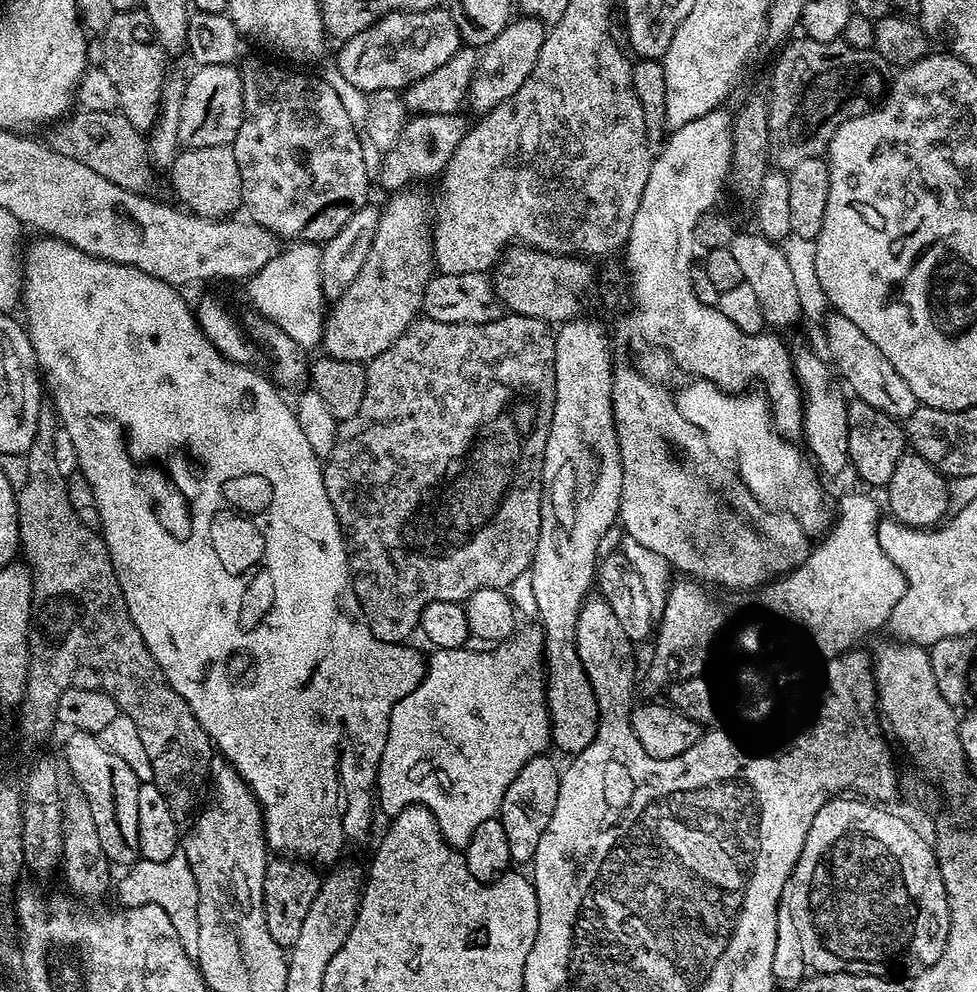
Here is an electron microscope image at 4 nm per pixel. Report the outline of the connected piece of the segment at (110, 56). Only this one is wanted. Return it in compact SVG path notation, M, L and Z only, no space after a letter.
M142 10L113 12L104 28L102 39L102 67L114 86L116 108L121 116L142 134L156 124L160 115L160 96L164 93L164 56L166 49L156 40L150 18Z

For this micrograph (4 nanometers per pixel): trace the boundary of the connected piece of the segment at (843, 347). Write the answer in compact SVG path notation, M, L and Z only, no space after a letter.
M833 311L823 321L822 328L828 339L831 363L838 376L840 371L841 378L848 383L851 395L866 402L866 406L874 406L874 410L882 410L882 414L901 422L907 421L909 414L918 407L918 401L914 398L914 390L906 386L906 378L902 378L902 374L890 366L890 358L886 358L886 354L882 354L882 350L878 350L878 346L874 346L874 342L870 342L870 338L866 338L866 334L862 334L854 322L850 322L850 318L838 311Z

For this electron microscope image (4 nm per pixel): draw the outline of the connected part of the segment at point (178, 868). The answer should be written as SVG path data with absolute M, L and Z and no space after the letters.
M177 850L164 862L137 859L125 872L128 873L121 880L119 877L114 888L114 892L120 895L119 903L126 908L147 904L162 906L178 933L182 950L186 950L188 956L195 958L198 954L198 882L194 882L194 870L190 870L190 862L184 857L183 851Z

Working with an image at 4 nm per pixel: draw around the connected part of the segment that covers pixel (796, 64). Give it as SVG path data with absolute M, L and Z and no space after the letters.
M792 38L779 49L780 57L772 68L772 96L768 102L768 142L770 156L775 167L790 170L806 158L821 158L827 153L834 130L842 126L851 116L860 116L874 107L885 95L886 65L874 50L854 50L845 40L818 42L807 38Z

